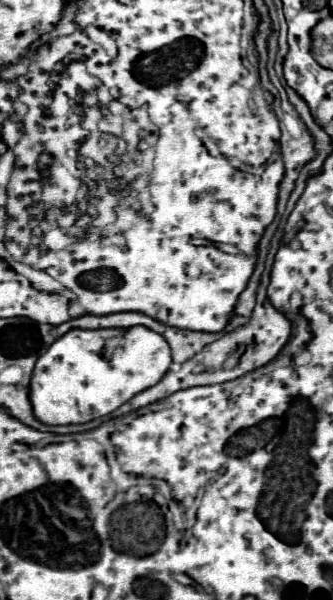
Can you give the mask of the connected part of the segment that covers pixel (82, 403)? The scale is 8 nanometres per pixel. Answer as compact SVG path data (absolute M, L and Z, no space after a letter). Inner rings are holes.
M131 327L121 331L121 345L109 361L103 355L105 341L105 329L71 329L39 357L31 379L33 411L39 421L47 425L67 425L87 423L109 415L133 395L155 385L169 369L171 349L167 341L147 327Z

